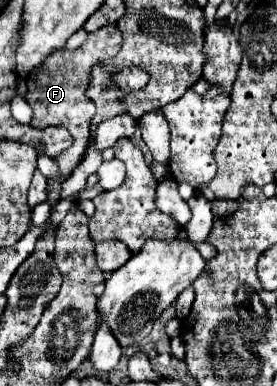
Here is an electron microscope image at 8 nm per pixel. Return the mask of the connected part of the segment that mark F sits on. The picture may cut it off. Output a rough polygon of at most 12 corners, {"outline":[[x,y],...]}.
{"outline":[[116,27],[52,53],[28,79],[32,127],[60,125],[74,145],[56,157],[72,173],[86,149],[92,65],[120,51]]}

